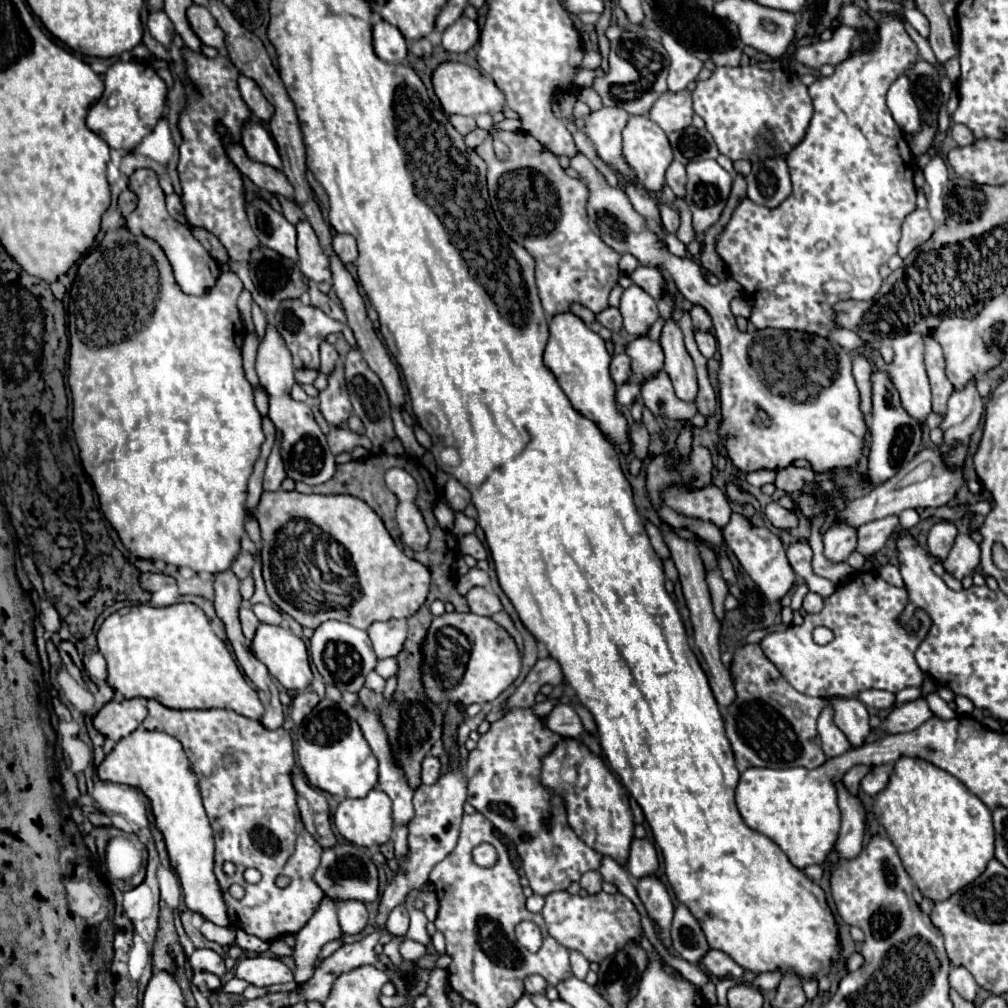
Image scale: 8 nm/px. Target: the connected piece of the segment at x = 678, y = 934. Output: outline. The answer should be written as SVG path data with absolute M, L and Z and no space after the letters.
M680 904L674 912L674 922L672 922L672 944L678 956L684 960L698 964L704 954L708 954L710 946L706 942L706 936L698 924L698 920L690 914L690 910Z

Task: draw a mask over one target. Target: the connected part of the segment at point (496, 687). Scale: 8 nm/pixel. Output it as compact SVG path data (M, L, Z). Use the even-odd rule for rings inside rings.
M444 612L442 616L432 620L428 634L424 638L428 638L428 642L436 642L436 634L440 634L440 630L444 630L444 626L452 626L452 630L460 630L460 634L464 634L464 638L468 638L468 642L472 642L472 650L468 650L468 666L464 666L464 674L460 674L460 682L456 682L456 686L452 686L452 690L448 690L448 698L452 698L452 704L462 704L464 708L468 708L474 702L478 702L478 704L490 702L490 700L498 698L518 678L522 660L520 660L516 642L492 618L484 618L484 616L478 616L472 612L468 612L468 614Z

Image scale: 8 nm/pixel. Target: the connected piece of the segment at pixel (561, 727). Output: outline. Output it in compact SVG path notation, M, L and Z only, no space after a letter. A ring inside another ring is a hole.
M558 704L546 716L546 724L548 724L550 730L554 730L562 736L570 736L570 738L580 738L580 734L584 732L584 726L582 726L578 714L568 704Z

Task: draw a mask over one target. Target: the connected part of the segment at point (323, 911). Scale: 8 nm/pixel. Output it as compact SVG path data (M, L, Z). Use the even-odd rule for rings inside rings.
M324 898L320 908L308 920L308 924L296 934L296 950L294 950L296 984L304 984L308 982L308 978L312 978L322 946L340 936L342 930L336 918L336 904L330 898Z

